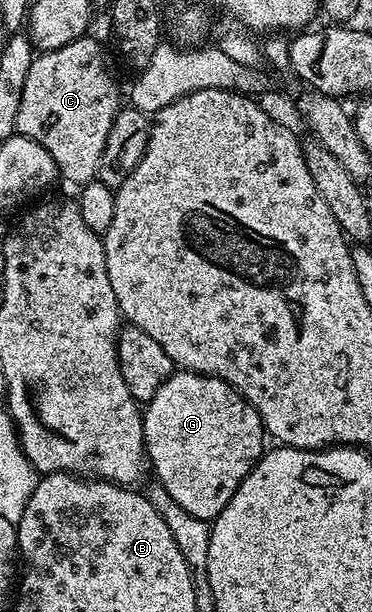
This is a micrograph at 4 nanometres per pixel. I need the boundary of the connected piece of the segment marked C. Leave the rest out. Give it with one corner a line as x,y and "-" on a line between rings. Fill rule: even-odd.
87,35
76,39
72,43
68,43
64,47
56,47
52,51
47,53
39,52
37,56
33,58
31,66
28,69
27,79
24,82
24,91
20,100
20,109
16,112
16,133
17,136
27,137
30,142
37,148
48,151
48,155
52,159
52,163
56,163
58,168
58,176
64,182
71,181
75,187
81,187
88,184
88,182
95,180
98,175
98,168
100,167
100,155
104,155
104,143
108,143
108,131
112,129
112,119
116,119
120,108
120,102
118,102
118,85
114,82
112,74
106,70
106,57
102,54
102,49
92,39
93,36

